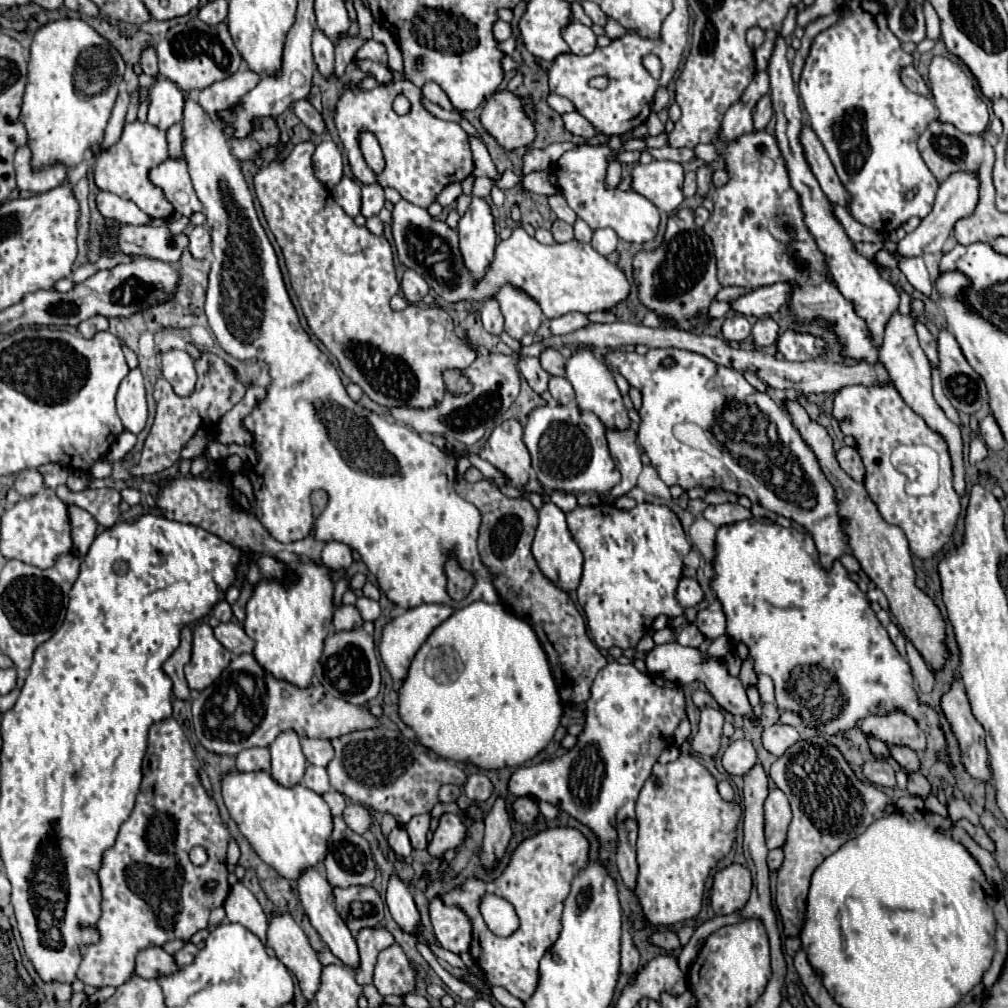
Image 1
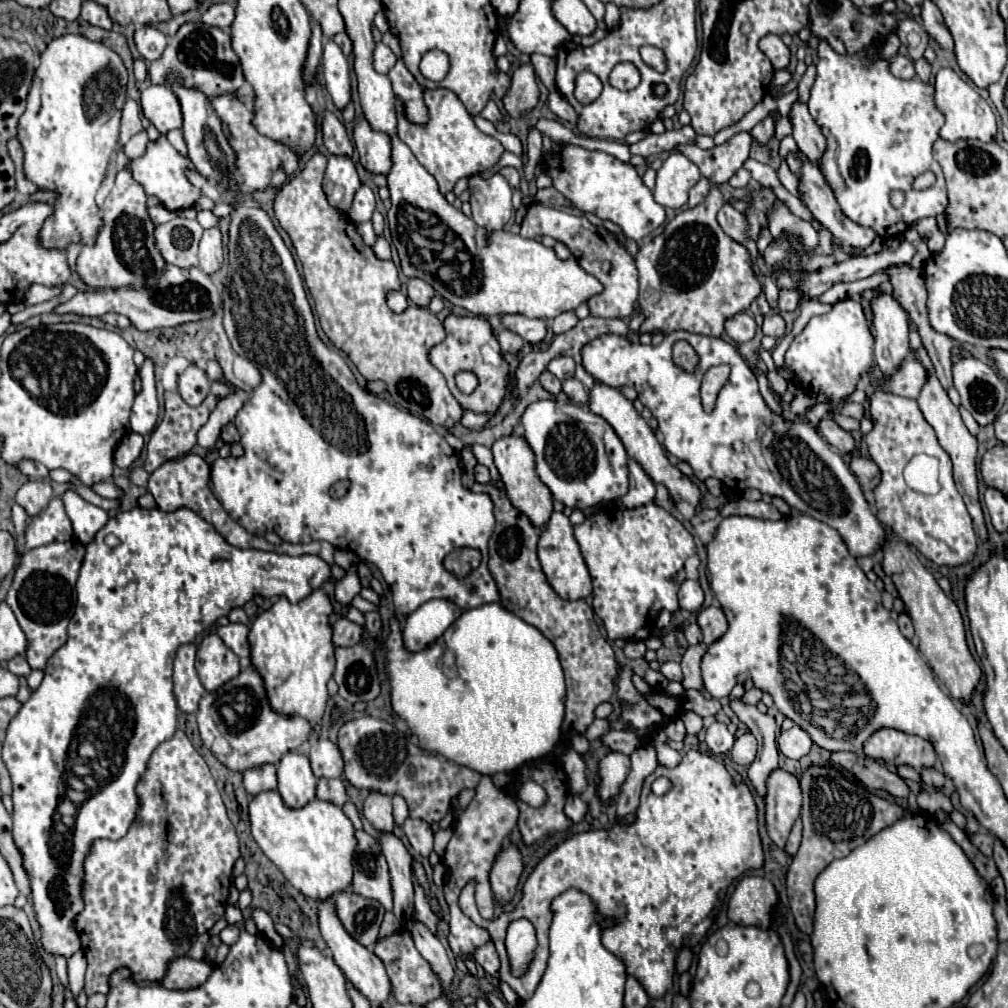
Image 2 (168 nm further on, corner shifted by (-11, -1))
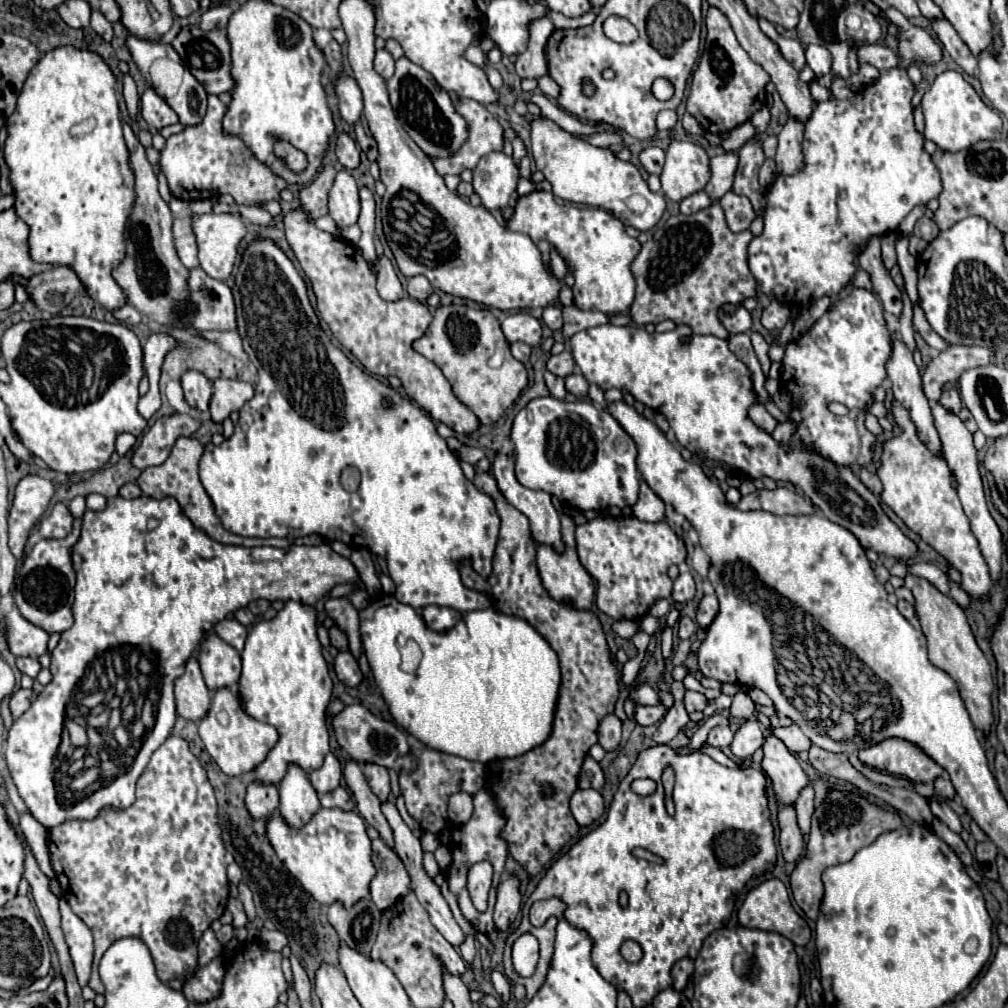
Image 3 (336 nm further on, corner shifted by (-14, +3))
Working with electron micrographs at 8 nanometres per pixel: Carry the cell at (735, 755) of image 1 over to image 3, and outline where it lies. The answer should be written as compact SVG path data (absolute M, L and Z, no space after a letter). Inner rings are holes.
M745 721L737 733L735 733L735 739L731 743L731 751L735 757L741 757L741 759L747 759L751 757L759 747L763 745L763 731L759 727L757 721Z

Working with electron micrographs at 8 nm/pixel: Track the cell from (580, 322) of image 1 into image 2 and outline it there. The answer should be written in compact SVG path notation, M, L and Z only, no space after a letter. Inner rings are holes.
M568 311L568 313L558 315L558 317L552 321L552 331L558 335L558 333L564 333L564 331L570 331L576 323L578 323L576 313L574 313L574 311Z

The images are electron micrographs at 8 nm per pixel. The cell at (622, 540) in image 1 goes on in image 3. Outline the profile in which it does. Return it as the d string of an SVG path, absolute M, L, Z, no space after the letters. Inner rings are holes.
M599 517L593 521L587 521L585 525L579 525L575 529L575 543L577 553L583 563L583 567L593 577L597 591L595 591L595 603L597 607L607 613L613 619L631 619L637 621L647 615L647 607L657 599L669 599L673 581L667 575L667 569L671 565L679 565L685 561L685 545L683 541L671 531L671 527L661 523L645 523L635 517Z

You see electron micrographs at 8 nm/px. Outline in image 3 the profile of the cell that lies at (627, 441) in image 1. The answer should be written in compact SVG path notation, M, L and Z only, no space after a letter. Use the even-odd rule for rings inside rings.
M641 481L641 493L639 501L633 507L633 515L647 523L659 523L665 519L665 503L651 491L645 481Z

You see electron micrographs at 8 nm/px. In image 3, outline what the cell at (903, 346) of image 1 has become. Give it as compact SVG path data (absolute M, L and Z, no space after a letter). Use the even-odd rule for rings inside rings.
M939 403L933 405L933 417L935 417L935 427L939 431L939 437L943 441L943 453L945 453L945 461L949 465L949 469L953 471L953 475L957 477L957 493L959 493L959 501L963 505L965 515L969 517L971 523L971 531L979 541L981 553L989 565L989 573L993 581L1001 579L1001 565L1003 565L1003 557L1005 557L1005 545L1003 545L1003 537L1001 531L997 527L997 523L993 521L989 509L987 509L987 501L985 501L985 493L983 493L983 483L981 483L981 475L979 475L979 459L977 459L977 449L973 445L973 435L967 431L967 427L963 425L963 421L949 413L947 409L943 409Z

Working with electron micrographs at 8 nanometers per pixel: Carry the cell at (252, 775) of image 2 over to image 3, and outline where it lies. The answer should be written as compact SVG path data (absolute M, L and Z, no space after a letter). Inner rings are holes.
M251 781L247 785L247 797L245 807L253 819L267 821L271 815L277 813L279 807L279 791L275 785L263 785L257 781Z

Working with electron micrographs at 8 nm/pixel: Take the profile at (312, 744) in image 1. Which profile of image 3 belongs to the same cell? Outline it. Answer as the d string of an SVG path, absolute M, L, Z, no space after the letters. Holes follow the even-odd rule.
M327 753L323 767L309 773L309 781L317 795L325 795L327 791L333 791L341 783L341 763L333 753Z

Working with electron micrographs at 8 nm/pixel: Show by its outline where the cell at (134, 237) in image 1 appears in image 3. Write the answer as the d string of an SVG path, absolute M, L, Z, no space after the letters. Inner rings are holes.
M183 213L181 217L177 217L173 221L173 237L175 237L175 247L177 247L181 263L187 269L199 267L197 243L195 243L195 235L191 229L191 215L189 213Z

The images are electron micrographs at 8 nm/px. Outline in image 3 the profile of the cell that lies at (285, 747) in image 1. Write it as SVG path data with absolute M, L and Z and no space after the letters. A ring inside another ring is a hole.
M291 765L287 775L279 785L279 815L285 819L289 827L303 827L309 823L311 815L319 811L319 797L317 791L311 787L307 773Z

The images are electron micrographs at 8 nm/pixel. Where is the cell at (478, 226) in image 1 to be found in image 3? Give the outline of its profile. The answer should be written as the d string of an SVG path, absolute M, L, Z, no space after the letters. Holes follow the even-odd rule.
M493 151L485 155L473 169L473 189L481 197L485 209L503 209L509 195L517 189L519 167L511 155Z

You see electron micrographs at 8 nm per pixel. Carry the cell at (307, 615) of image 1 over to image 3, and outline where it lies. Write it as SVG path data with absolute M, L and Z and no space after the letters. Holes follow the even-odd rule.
M287 601L271 621L255 623L247 635L241 659L243 673L239 679L239 699L243 711L279 731L279 741L271 747L265 761L255 767L253 779L267 785L279 785L289 765L299 765L303 771L321 767L329 751L325 709L331 699L333 683L321 655L313 607Z

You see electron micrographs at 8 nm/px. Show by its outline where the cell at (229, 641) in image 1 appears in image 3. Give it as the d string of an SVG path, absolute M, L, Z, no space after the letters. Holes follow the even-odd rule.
M223 619L215 625L215 633L223 637L225 643L235 647L237 651L243 651L245 639L247 639L247 627L243 627L237 619Z

